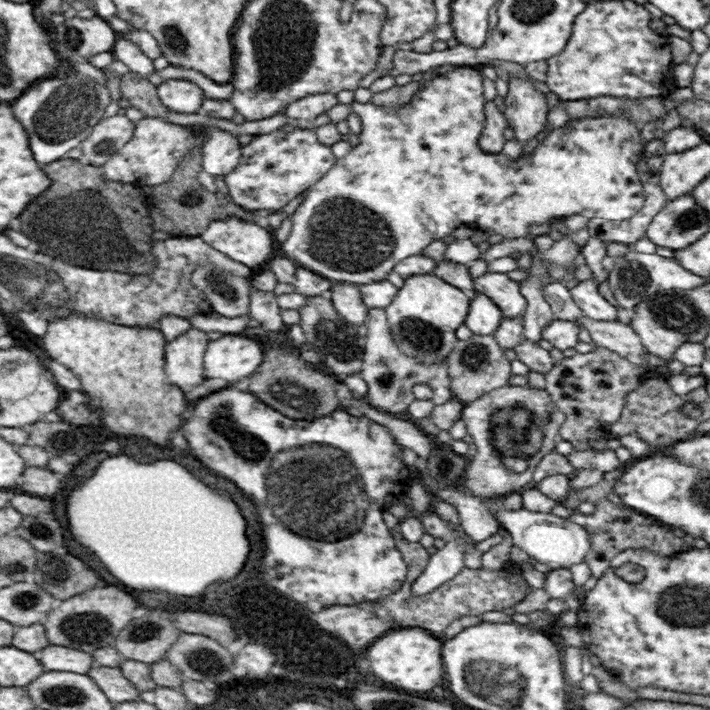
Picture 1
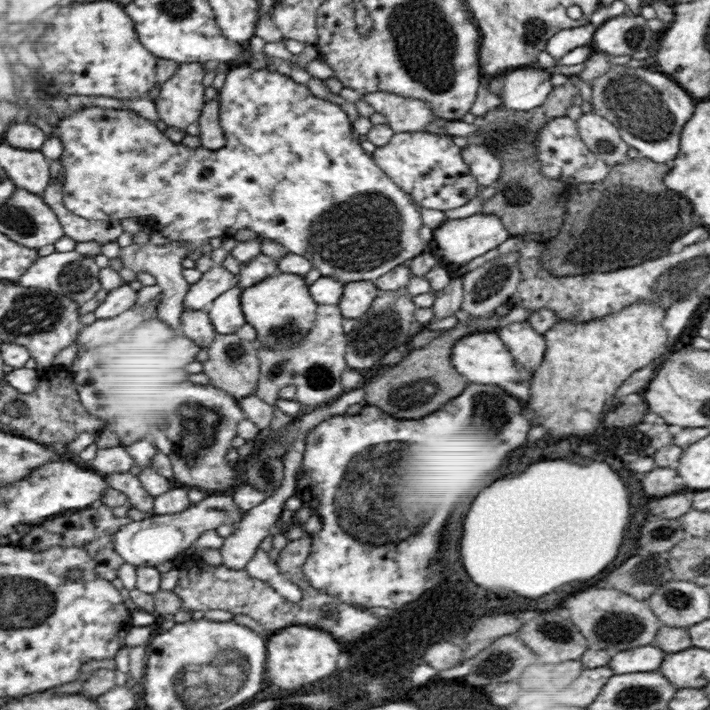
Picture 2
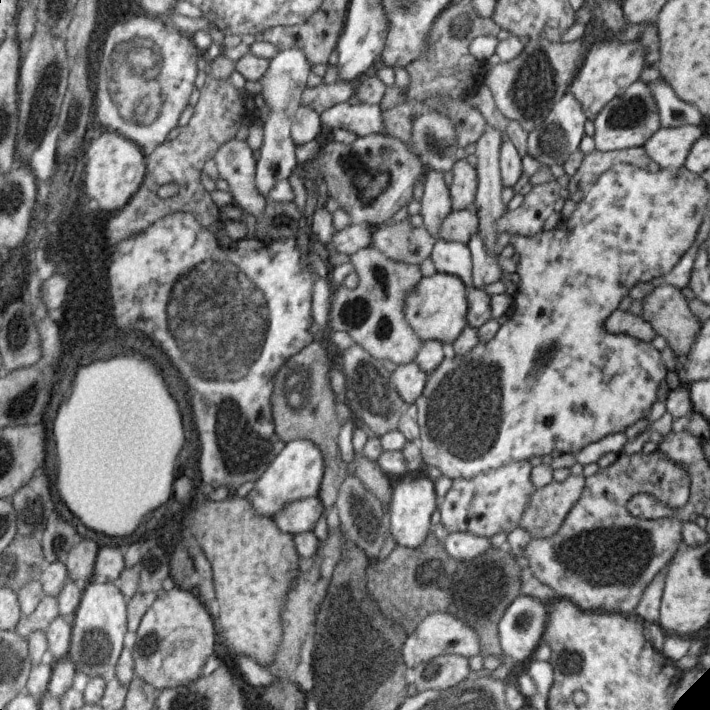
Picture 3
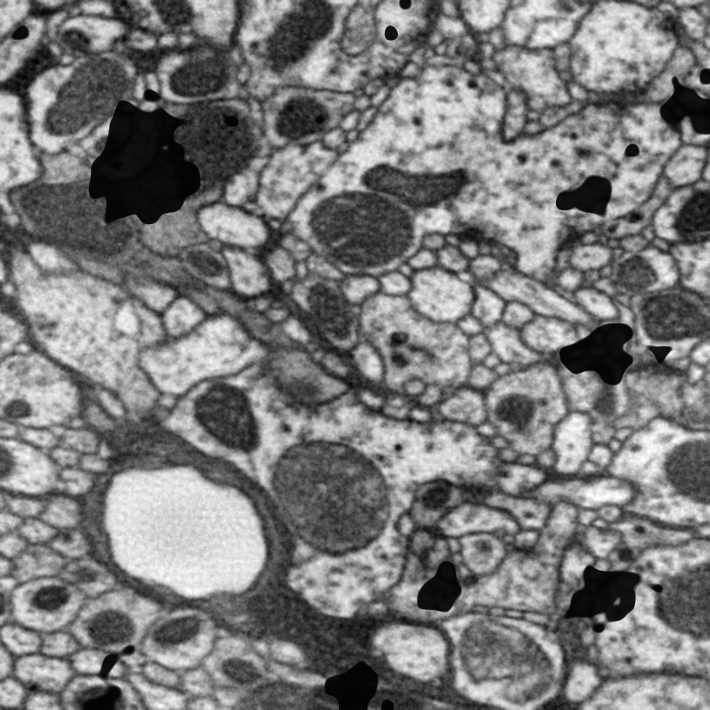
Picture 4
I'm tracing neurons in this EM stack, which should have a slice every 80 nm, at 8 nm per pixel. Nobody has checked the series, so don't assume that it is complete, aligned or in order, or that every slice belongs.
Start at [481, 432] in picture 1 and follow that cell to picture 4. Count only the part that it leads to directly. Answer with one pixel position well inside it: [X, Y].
[523, 406]

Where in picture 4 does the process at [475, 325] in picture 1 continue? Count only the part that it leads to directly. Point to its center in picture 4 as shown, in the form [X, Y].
[486, 306]

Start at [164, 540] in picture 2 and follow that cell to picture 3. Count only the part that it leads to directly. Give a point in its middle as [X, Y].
[283, 82]

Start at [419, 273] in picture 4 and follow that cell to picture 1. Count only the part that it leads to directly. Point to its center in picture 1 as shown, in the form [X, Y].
[422, 318]

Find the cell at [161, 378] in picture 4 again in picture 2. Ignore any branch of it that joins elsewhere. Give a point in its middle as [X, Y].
[482, 358]

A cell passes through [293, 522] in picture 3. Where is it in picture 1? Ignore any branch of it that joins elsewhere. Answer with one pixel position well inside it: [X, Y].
[182, 356]

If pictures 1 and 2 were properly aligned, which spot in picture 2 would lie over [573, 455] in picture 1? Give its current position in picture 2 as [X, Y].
[136, 455]

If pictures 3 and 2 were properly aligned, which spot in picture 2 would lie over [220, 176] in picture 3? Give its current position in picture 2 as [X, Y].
[256, 556]

